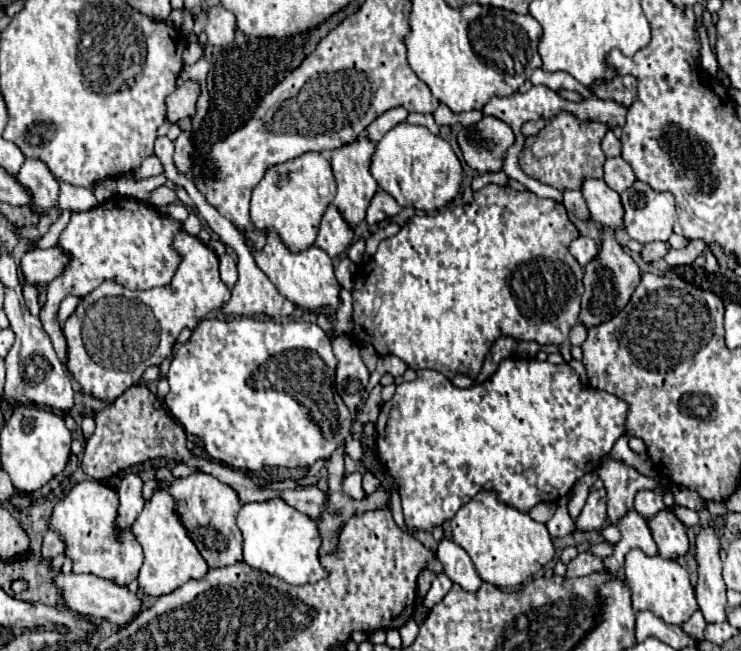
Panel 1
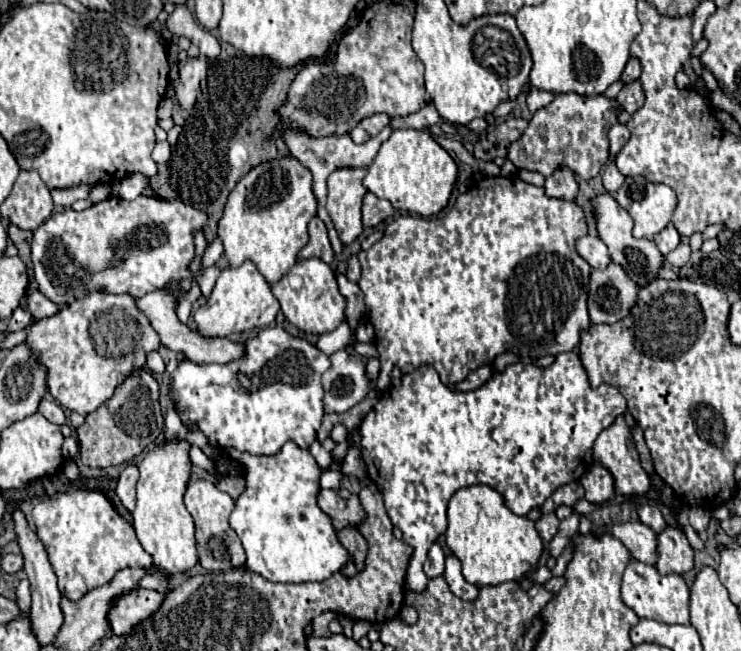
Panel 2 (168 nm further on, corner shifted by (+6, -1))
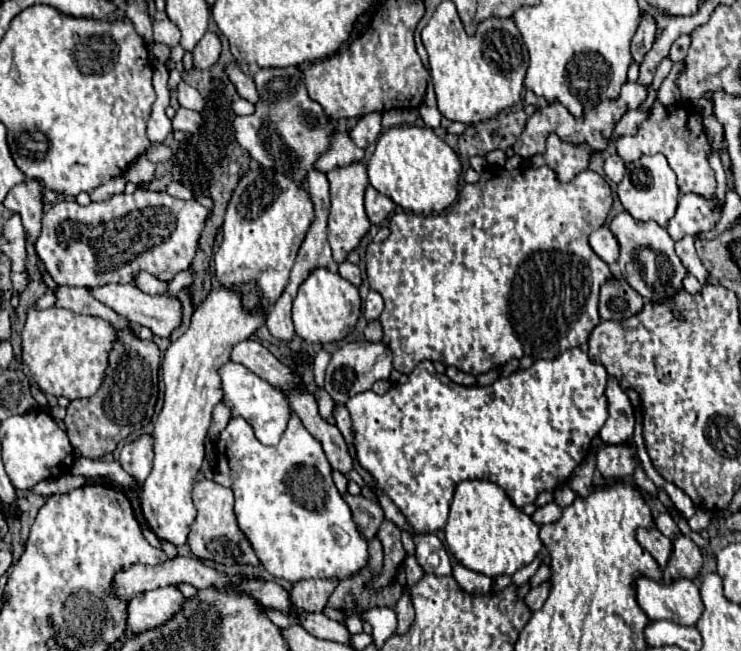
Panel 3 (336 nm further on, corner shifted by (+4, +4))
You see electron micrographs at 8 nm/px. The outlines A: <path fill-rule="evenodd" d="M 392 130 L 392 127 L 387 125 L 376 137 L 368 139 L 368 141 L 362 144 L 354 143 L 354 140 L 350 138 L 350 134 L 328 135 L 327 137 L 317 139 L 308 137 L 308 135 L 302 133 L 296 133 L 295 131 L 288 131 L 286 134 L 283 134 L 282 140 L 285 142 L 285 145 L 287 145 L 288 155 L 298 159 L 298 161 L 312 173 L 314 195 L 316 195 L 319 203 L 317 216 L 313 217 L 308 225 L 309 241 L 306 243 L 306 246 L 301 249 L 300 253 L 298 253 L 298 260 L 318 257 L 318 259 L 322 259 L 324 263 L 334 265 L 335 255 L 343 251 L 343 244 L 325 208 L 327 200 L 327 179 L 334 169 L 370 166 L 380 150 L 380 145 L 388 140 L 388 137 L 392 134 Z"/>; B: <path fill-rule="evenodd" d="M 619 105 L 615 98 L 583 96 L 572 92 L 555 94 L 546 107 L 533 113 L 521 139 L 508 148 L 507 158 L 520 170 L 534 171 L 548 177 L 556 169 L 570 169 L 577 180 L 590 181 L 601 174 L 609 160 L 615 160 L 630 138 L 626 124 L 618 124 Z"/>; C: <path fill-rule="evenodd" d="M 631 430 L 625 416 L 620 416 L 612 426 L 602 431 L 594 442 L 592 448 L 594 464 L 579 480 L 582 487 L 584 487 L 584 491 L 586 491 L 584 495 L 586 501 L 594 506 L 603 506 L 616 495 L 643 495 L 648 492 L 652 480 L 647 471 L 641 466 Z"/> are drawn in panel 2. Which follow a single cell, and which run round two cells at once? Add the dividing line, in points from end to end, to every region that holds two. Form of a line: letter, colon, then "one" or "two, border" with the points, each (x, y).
A: two, border (317, 215), (327, 226), (329, 243), (335, 254)
B: two, border (617, 123), (606, 133), (608, 156), (610, 158)
C: two, border (594, 463), (600, 464), (611, 474), (615, 495)

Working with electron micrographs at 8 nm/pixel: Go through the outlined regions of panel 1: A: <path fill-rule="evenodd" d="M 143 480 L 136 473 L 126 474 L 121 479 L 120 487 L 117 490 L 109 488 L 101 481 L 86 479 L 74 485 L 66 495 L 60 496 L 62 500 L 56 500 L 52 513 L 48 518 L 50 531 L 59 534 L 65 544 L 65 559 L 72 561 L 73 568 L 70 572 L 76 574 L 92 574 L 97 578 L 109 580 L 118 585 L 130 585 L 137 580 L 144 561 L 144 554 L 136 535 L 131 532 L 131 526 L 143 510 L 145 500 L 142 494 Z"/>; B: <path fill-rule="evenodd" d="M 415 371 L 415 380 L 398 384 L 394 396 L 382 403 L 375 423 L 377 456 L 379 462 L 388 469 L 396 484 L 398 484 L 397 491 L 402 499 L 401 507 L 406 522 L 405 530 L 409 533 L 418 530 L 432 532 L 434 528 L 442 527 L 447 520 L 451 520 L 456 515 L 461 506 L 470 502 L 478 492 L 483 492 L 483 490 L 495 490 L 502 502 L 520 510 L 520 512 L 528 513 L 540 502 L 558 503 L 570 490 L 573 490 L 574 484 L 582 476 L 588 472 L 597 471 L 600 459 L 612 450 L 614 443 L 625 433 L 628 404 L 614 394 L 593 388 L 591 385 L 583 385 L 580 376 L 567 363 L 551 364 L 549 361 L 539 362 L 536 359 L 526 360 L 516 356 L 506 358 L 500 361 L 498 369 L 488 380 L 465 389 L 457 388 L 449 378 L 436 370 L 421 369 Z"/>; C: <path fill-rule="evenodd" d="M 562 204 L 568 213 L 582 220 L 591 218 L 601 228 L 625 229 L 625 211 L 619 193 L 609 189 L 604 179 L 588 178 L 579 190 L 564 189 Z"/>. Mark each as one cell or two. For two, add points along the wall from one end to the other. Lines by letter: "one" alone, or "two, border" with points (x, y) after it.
A: two, border (116, 490), (118, 494), (116, 524), (120, 528), (130, 529)
B: one
C: two, border (581, 189), (580, 191), (590, 217)

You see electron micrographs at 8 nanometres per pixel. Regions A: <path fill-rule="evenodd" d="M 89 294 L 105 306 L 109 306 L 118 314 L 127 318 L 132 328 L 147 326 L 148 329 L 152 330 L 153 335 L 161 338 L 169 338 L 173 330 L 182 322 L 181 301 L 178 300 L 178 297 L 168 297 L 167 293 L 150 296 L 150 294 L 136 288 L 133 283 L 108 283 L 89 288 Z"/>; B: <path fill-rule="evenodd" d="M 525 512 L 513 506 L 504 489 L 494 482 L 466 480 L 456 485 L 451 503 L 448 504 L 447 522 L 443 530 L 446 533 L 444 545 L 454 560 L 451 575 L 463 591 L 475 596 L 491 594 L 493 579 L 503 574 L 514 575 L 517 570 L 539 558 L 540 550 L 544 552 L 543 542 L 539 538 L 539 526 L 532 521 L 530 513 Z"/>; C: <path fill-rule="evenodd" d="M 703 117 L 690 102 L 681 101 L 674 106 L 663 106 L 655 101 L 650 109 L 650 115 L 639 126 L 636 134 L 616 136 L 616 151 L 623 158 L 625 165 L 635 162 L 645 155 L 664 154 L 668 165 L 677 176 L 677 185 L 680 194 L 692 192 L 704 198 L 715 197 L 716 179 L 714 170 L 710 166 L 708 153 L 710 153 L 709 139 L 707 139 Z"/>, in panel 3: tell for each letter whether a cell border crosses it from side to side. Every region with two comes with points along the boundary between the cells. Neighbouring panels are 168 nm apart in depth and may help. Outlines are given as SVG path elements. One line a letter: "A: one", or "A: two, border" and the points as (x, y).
A: one
B: two, border (454, 562), (459, 562), (469, 569), (493, 578)
C: one

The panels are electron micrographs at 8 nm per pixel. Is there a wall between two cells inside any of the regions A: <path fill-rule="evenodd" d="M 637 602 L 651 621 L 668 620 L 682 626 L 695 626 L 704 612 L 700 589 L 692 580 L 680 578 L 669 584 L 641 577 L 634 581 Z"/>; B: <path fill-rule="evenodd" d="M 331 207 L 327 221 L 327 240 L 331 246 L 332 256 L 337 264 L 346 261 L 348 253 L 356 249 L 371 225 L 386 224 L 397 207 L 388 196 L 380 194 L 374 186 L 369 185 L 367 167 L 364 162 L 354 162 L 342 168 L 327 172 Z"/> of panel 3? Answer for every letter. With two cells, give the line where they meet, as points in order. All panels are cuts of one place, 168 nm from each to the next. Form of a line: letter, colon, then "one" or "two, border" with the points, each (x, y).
A: one
B: two, border (368, 184), (364, 190), (364, 211), (371, 224)

